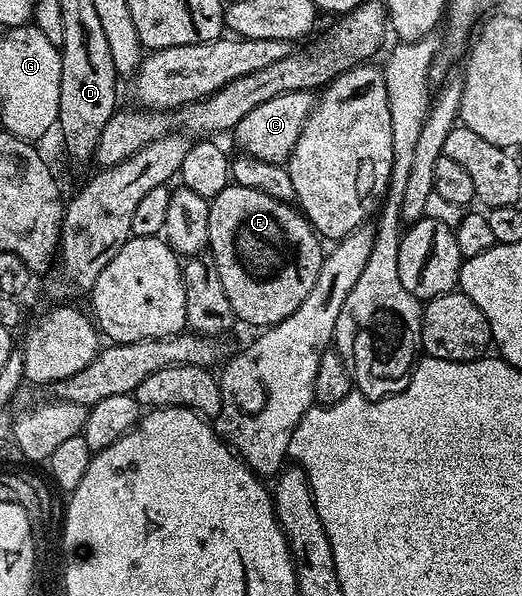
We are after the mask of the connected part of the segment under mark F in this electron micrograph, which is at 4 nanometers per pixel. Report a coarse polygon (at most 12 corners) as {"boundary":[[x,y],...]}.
{"boundary":[[231,183],[208,253],[235,318],[279,325],[320,275],[291,202]]}

